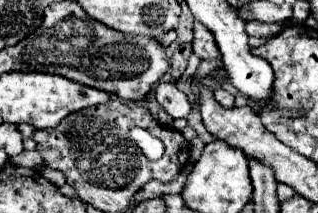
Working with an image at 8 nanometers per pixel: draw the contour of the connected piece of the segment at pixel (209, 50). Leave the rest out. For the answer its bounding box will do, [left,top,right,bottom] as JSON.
[193,22,221,60]

